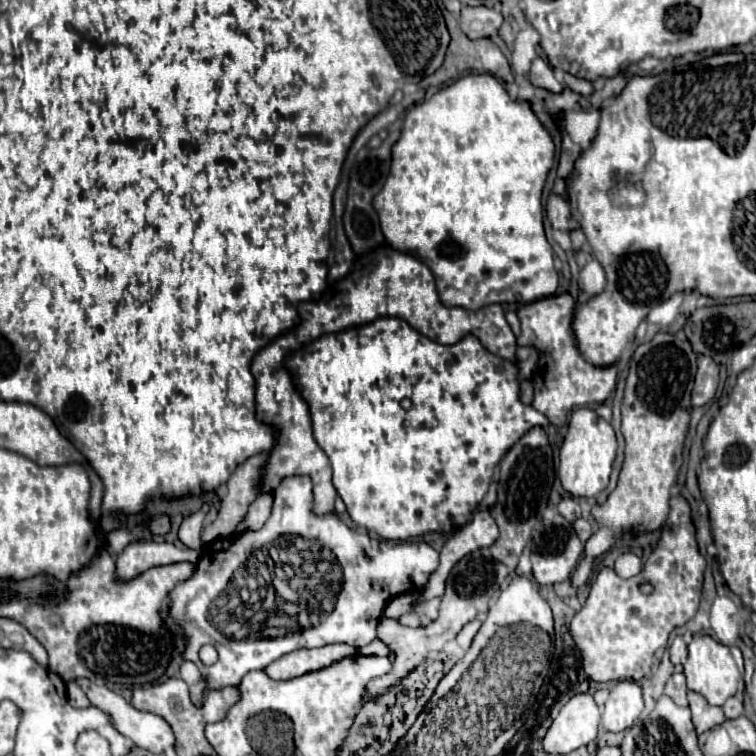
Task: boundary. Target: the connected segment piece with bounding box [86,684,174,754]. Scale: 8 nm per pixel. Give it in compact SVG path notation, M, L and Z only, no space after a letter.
M90 684L88 690L86 690L86 696L88 696L90 704L96 706L96 708L100 708L104 714L108 714L112 726L114 726L120 734L124 734L126 738L130 738L136 746L146 748L146 750L156 752L156 754L164 752L168 746L174 746L174 734L172 734L172 728L170 728L170 724L168 724L166 720L162 720L160 716L150 714L150 712L140 712L140 710L136 710L128 700L124 700L120 694L108 690L106 686Z

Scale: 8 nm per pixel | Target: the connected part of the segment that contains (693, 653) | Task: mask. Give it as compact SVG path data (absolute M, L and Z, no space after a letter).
M696 634L688 644L688 660L684 664L684 674L688 680L688 690L698 692L708 700L708 704L722 706L726 698L742 693L744 684L744 659L739 648L724 646L706 634Z

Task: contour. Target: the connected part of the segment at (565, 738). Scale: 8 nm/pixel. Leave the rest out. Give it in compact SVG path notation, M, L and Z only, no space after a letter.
M576 694L564 704L544 736L548 754L568 754L596 740L600 728L600 706L592 694Z

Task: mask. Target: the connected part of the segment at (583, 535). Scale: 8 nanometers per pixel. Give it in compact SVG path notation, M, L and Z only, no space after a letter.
M578 518L578 520L574 522L574 530L576 530L576 534L578 534L578 538L580 538L582 542L586 542L586 540L592 536L592 526L590 526L590 522L584 520L584 518Z

